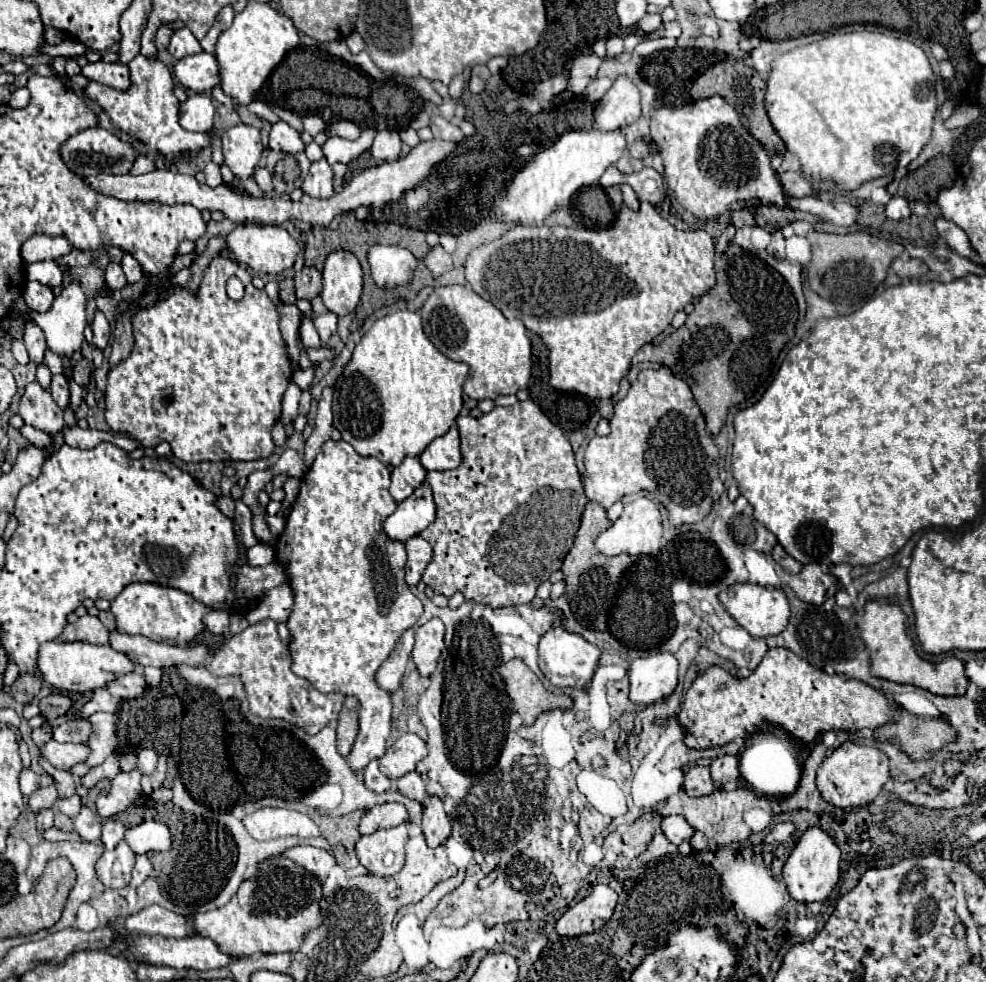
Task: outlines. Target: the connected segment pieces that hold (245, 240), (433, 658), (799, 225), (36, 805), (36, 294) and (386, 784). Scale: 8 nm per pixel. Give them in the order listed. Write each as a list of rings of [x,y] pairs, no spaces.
[[[240,224],[228,236],[228,254],[230,260],[238,264],[246,264],[258,274],[280,274],[286,268],[292,268],[298,256],[298,244],[282,226],[262,226],[262,224]]]
[[[432,618],[430,622],[418,626],[416,644],[412,650],[412,658],[422,676],[430,676],[440,660],[444,644],[445,626],[440,618]]]
[[[796,221],[781,229],[786,240],[792,238],[792,236],[802,236],[802,238],[806,238],[808,232],[812,230],[815,230],[813,225],[805,221]]]
[[[48,786],[48,788],[40,788],[36,792],[32,792],[28,796],[28,810],[32,814],[40,812],[40,810],[46,810],[46,808],[52,808],[52,804],[56,802],[58,798],[58,792],[56,792],[56,786]]]
[[[28,282],[26,290],[24,290],[24,300],[26,300],[26,306],[30,310],[46,312],[52,306],[54,292],[52,292],[52,288],[48,288],[40,282]]]
[[[372,760],[372,764],[368,764],[368,768],[364,768],[362,776],[364,776],[364,784],[368,786],[368,790],[372,790],[372,792],[376,792],[376,794],[386,792],[386,790],[390,790],[390,786],[392,786],[390,778],[386,778],[386,776],[380,772],[378,760]]]

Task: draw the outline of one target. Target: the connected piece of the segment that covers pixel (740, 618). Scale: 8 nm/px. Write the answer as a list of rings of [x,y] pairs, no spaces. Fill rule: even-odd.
[[[736,584],[728,588],[726,592],[720,594],[720,602],[726,606],[730,616],[752,636],[752,638],[766,638],[766,636],[776,636],[780,634],[790,618],[788,610],[788,598],[784,596],[782,590],[772,588],[772,586],[758,586],[758,584]]]

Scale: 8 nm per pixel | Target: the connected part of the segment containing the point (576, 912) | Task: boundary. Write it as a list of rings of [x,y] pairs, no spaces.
[[[596,884],[592,894],[570,906],[556,922],[556,932],[560,936],[582,936],[600,932],[604,924],[612,918],[618,894],[606,886]]]

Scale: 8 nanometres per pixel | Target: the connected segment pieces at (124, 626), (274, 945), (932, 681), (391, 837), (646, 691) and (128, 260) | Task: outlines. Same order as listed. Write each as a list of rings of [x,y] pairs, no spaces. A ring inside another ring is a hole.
[[[128,584],[116,600],[112,600],[110,612],[116,618],[116,628],[122,634],[140,634],[156,642],[188,644],[198,632],[204,630],[202,618],[210,608],[196,602],[192,596],[176,588],[164,588],[158,584]]]
[[[270,856],[262,862],[258,862],[258,870],[250,880],[244,880],[238,888],[238,892],[230,898],[230,902],[222,908],[196,914],[192,916],[192,922],[196,924],[196,932],[200,936],[212,938],[222,952],[228,952],[230,956],[242,958],[242,956],[252,956],[252,954],[270,954],[270,952],[292,952],[298,950],[304,936],[318,928],[322,924],[322,912],[320,912],[320,902],[322,902],[322,884],[306,872],[302,866],[292,862],[290,858],[284,856]]]
[[[876,600],[866,602],[862,624],[860,624],[860,638],[864,640],[866,650],[870,654],[870,674],[872,676],[892,680],[898,684],[912,684],[912,686],[924,688],[936,696],[966,694],[968,678],[964,676],[964,664],[954,656],[942,660],[940,664],[922,660],[914,650],[912,638],[906,634],[906,614],[900,610],[900,606],[880,604]]]
[[[406,824],[362,836],[356,844],[360,864],[374,876],[392,876],[404,866],[404,846],[408,842]]]
[[[656,652],[646,658],[636,658],[630,664],[628,676],[630,676],[630,700],[634,704],[652,706],[652,704],[662,702],[664,698],[668,698],[674,692],[674,688],[678,684],[678,662],[676,662],[674,654],[670,654],[670,652]]]
[[[124,254],[124,258],[122,258],[122,270],[124,270],[124,274],[126,274],[126,278],[128,278],[130,284],[136,284],[142,278],[142,268],[134,260],[134,256],[130,256],[130,254]]]

